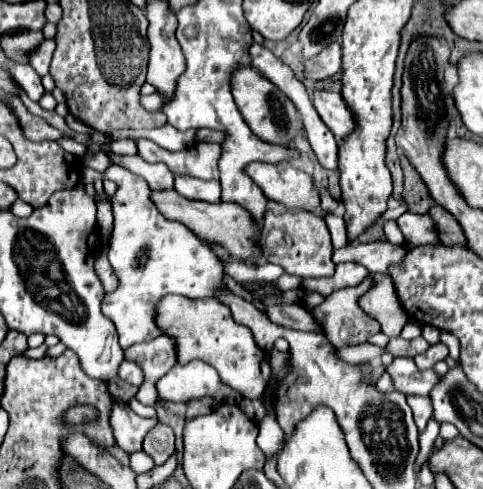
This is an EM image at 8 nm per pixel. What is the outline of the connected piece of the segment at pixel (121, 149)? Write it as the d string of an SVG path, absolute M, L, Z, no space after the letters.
M127 138L121 140L114 140L108 148L112 154L122 154L122 156L132 156L136 154L136 143L134 139Z

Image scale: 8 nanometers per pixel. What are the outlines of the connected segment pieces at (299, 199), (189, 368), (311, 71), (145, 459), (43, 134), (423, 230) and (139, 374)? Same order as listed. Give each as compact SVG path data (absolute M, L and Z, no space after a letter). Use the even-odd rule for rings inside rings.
M288 162L250 164L248 174L260 186L268 200L282 202L288 208L304 208L310 212L320 206L318 190L312 184L312 176L290 166Z
M192 360L188 364L176 364L166 376L162 376L156 382L158 396L168 402L190 402L194 398L216 398L218 402L232 402L240 404L242 396L236 394L236 390L222 386L218 372L202 362Z
M330 44L316 60L304 62L306 66L306 78L310 80L324 80L340 72L340 46Z
M142 450L130 454L130 466L132 466L134 472L150 472L154 468L152 458L146 452L142 452Z
M6 95L5 99L12 107L16 118L18 118L18 124L20 124L20 128L22 128L22 132L24 132L24 136L28 140L42 142L42 140L58 140L58 138L62 138L62 132L52 128L44 118L32 116L19 97Z
M402 214L398 218L398 226L408 240L406 248L412 248L416 244L436 244L436 232L432 232L432 220L428 220L428 214Z
M122 360L120 368L118 368L118 376L134 386L140 386L144 382L144 372L138 364L134 364L132 360Z

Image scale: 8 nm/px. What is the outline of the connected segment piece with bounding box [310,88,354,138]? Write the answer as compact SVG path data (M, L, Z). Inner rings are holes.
M310 90L312 102L316 112L320 114L322 122L332 130L332 134L336 138L344 138L348 132L352 132L354 124L352 124L352 112L348 112L348 108L344 108L344 100L340 100L338 92L330 92L330 90Z

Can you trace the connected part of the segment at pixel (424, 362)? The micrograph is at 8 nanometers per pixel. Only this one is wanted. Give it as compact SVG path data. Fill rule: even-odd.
M434 344L434 346L430 346L426 352L418 354L418 356L414 358L414 362L416 362L416 366L418 366L420 370L428 370L428 368L432 368L438 360L444 360L446 356L448 356L448 348L446 348L444 344Z

